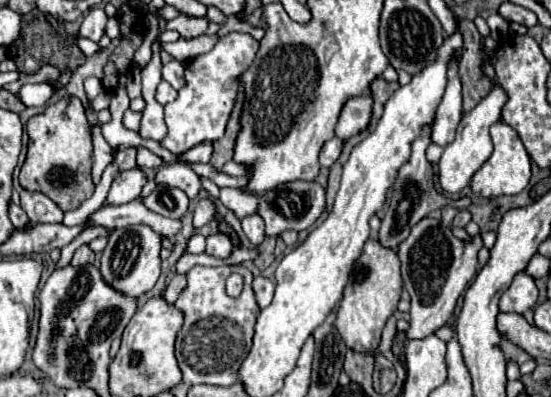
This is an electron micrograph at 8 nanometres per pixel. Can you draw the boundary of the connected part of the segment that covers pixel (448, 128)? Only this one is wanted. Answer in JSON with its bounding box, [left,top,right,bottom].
[432,57,462,147]

